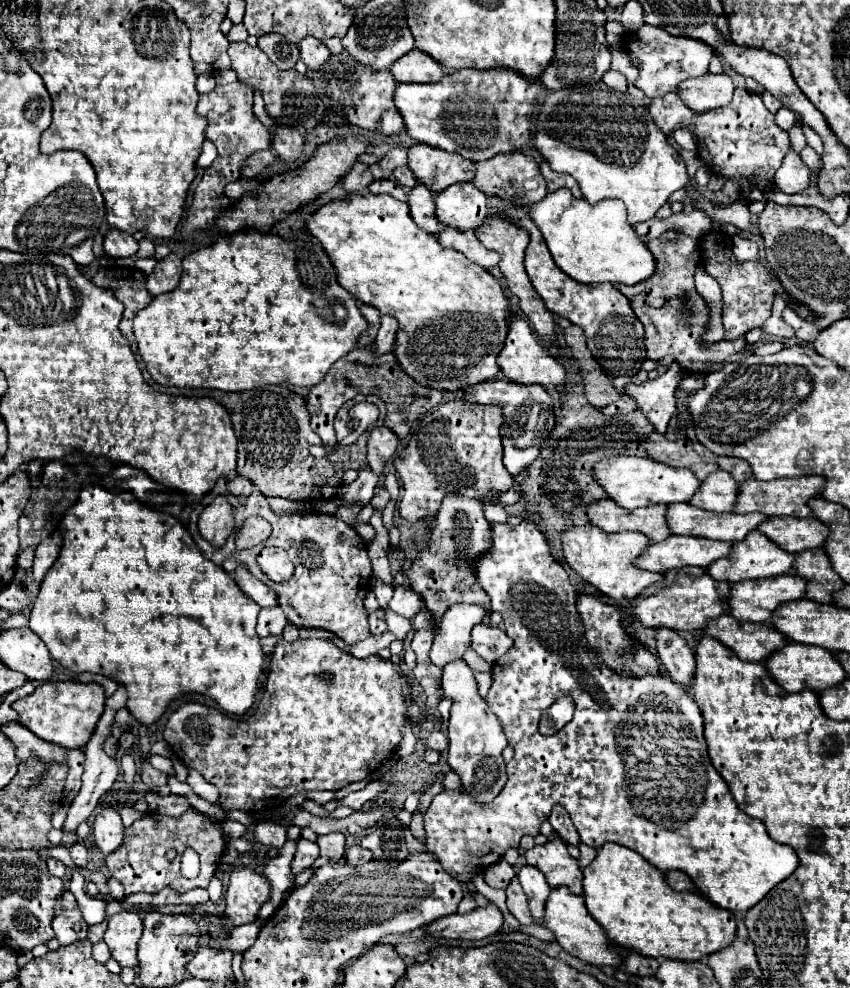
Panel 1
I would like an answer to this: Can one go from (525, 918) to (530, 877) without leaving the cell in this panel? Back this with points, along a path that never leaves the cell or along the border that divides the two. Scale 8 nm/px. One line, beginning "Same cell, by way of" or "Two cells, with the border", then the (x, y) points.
Two cells, with the border (515, 877), (520, 881), (521, 887), (524, 889), (525, 895), (528, 897), (530, 912), (534, 917), (535, 923)

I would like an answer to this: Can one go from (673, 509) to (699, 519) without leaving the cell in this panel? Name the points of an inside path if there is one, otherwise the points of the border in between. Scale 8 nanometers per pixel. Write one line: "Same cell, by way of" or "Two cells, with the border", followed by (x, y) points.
Same cell, by way of (681, 522)

